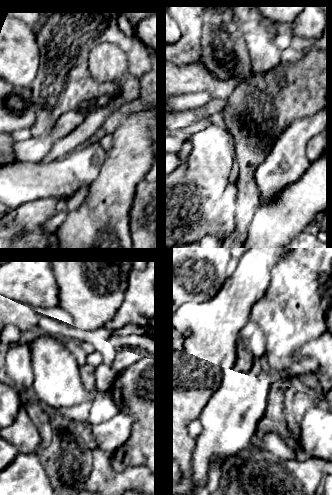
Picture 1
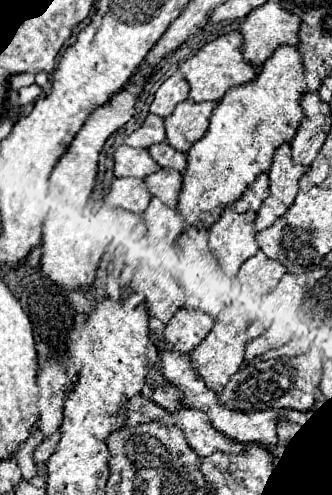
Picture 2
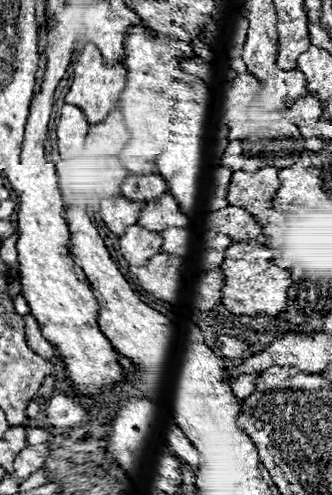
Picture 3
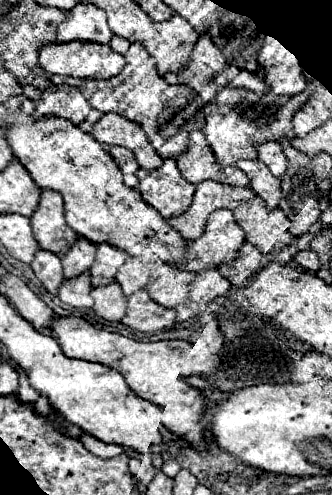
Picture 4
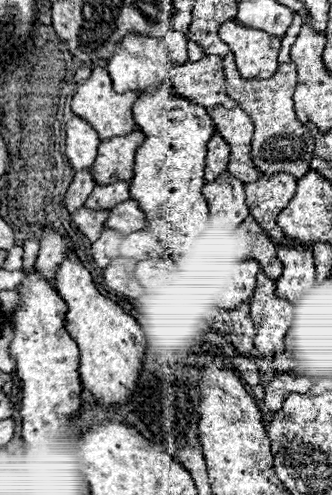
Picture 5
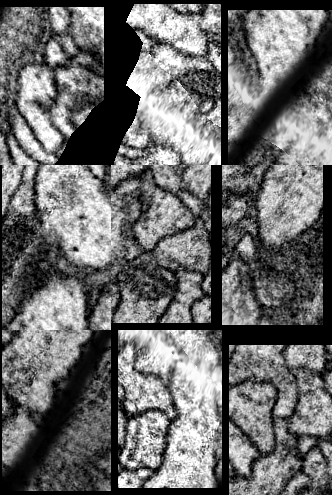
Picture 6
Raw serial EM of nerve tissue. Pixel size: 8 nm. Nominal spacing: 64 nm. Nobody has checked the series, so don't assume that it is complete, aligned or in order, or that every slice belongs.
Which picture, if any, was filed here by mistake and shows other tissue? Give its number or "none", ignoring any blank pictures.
1

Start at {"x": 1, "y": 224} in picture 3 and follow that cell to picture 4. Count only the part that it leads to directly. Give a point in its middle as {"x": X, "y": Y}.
{"x": 5, "y": 379}

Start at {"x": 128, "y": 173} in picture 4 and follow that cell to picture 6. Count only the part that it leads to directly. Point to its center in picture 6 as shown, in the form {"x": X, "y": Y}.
{"x": 206, "y": 312}

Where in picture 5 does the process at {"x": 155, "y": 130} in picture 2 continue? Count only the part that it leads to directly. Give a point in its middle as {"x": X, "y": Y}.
{"x": 76, "y": 195}

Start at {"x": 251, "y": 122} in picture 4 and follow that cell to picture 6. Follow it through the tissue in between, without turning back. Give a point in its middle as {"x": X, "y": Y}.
{"x": 163, "y": 213}

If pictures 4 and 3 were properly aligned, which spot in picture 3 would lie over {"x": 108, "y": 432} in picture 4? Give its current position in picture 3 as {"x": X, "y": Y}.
{"x": 53, "y": 336}

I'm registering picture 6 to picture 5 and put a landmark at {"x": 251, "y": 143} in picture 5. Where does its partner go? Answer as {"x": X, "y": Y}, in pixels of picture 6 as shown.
{"x": 172, "y": 306}

